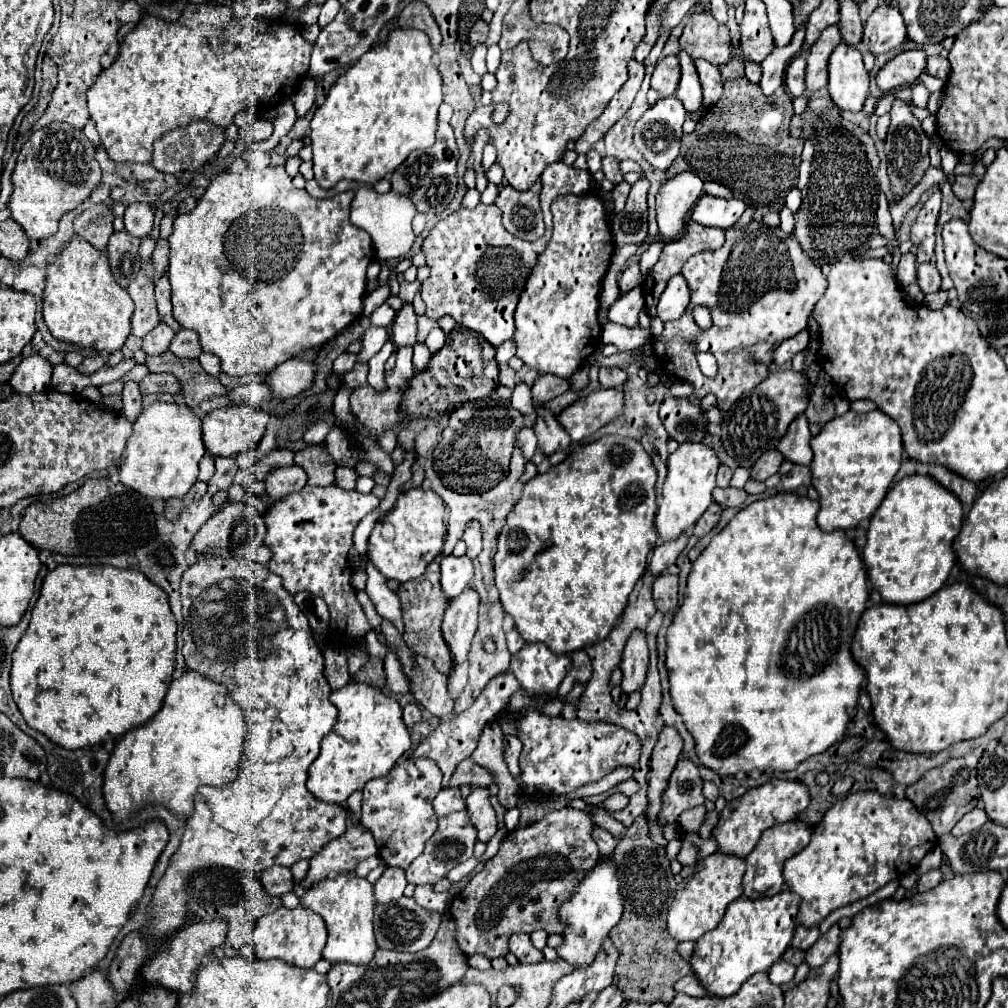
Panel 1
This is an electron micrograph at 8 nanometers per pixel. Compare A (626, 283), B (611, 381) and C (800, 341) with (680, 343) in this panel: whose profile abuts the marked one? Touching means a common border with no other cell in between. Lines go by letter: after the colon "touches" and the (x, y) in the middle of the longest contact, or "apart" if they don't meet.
A: apart
B: apart
C: touches (778, 345)

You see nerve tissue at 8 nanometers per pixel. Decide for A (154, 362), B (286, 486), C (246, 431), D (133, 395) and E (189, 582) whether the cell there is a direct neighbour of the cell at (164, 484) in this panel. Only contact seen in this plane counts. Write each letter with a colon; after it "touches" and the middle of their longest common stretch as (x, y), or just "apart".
A: touches (185, 404)
B: apart
C: touches (202, 437)
D: touches (138, 415)
E: apart

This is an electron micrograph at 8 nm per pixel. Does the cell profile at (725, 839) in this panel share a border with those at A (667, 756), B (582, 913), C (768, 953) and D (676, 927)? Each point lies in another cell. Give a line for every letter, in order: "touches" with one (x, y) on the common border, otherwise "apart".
A: apart
B: apart
C: apart
D: touches (730, 855)

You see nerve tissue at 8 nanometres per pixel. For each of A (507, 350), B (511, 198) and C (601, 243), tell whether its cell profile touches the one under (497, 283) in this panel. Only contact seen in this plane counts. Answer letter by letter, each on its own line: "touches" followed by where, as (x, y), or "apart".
A: touches (503, 342)
B: touches (541, 213)
C: touches (540, 253)

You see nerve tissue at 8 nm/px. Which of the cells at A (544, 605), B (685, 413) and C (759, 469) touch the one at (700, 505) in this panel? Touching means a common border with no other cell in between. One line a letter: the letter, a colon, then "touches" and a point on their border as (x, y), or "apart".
A: touches (654, 521)
B: touches (693, 442)
C: apart

